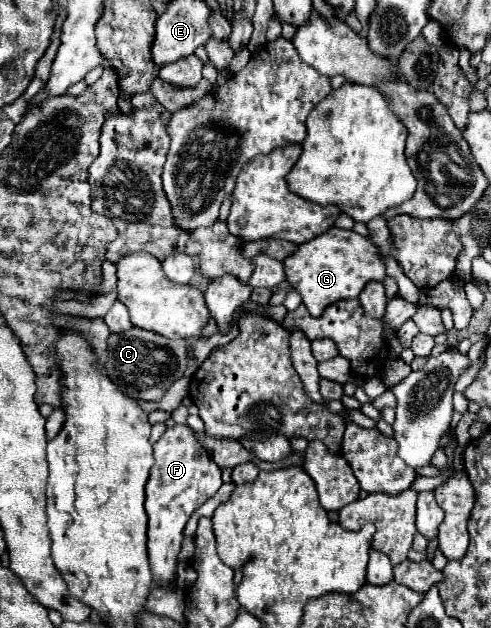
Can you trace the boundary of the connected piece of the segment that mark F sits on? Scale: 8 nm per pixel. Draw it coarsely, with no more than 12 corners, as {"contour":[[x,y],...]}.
{"contour":[[188,426],[154,444],[148,562],[168,588],[182,530],[222,486]]}

